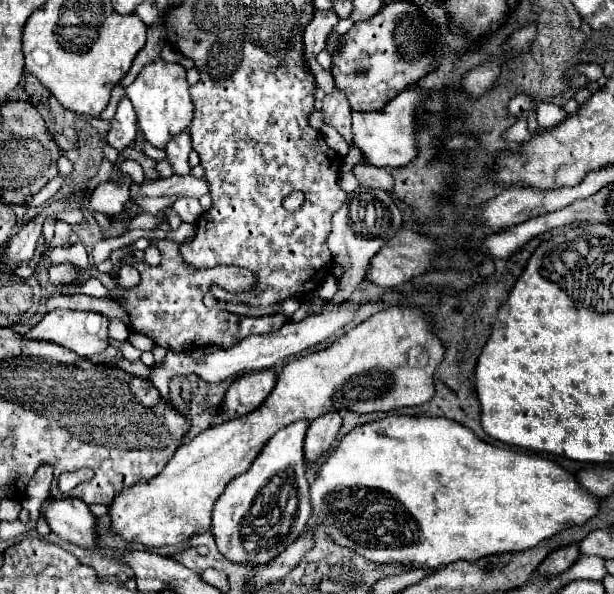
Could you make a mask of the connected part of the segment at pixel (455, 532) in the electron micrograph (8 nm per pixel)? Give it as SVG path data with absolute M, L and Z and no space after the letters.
M387 414L381 420L367 422L351 430L347 436L341 438L339 446L333 454L329 454L323 464L319 466L313 482L309 484L309 500L313 508L313 524L323 526L327 536L337 542L339 546L351 548L359 556L375 562L375 564L413 564L423 568L439 568L447 566L457 560L479 560L489 554L503 554L503 552L519 552L525 548L531 548L539 544L541 540L547 540L555 532L559 532L563 526L569 526L571 522L587 522L591 514L595 514L595 498L591 494L583 494L579 490L579 484L575 484L573 474L563 470L551 460L545 460L537 454L525 454L509 448L497 448L483 440L479 440L473 430L447 420L447 418L429 418L429 416L407 416L407 414Z

